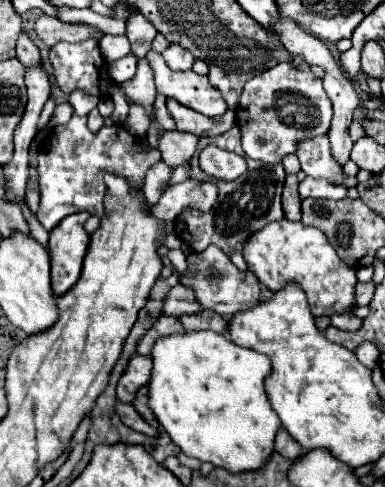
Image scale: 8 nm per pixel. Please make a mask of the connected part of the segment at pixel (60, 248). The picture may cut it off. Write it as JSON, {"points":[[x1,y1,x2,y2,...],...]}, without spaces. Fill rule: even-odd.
{"points":[[87,212,67,216,49,232,51,288,55,296,65,294,81,274,83,256,89,244,89,234,83,228,87,218]]}

